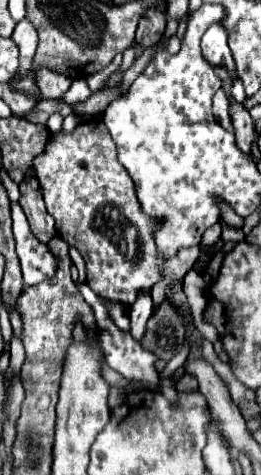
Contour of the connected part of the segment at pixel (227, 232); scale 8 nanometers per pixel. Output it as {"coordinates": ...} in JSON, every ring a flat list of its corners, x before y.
{"coordinates":[[221,220,220,223,222,226,221,237,225,243,229,242,229,241,238,243,245,239,245,235,244,235,242,229,231,227,231,226,227,225,223,220]]}

